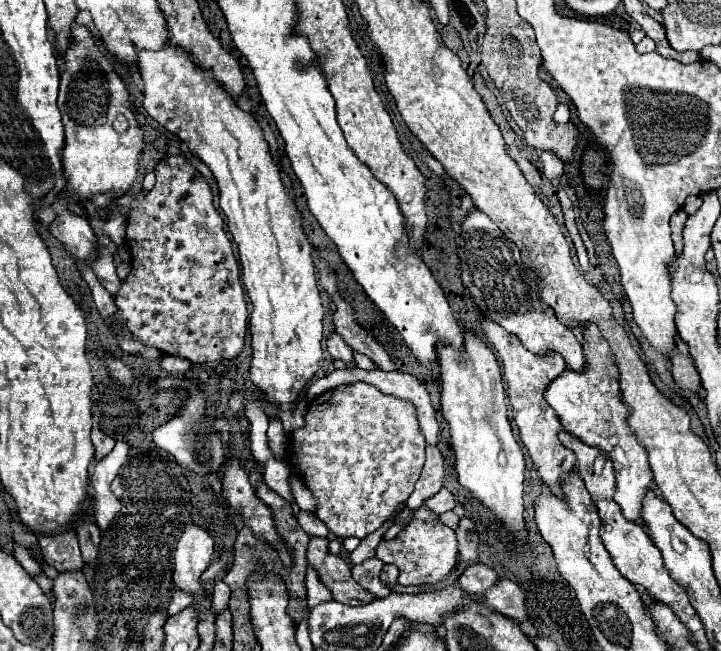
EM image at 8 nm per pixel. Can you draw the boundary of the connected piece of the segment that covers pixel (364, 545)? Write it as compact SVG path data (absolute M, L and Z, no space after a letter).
M401 504L399 506L399 510L396 510L391 514L391 516L384 522L383 526L377 529L373 534L369 534L367 537L360 541L359 546L350 553L350 562L351 564L361 564L361 562L374 557L375 555L375 548L381 541L383 534L387 532L387 530L393 525L394 520L396 519L397 515L404 510L406 507L405 504Z

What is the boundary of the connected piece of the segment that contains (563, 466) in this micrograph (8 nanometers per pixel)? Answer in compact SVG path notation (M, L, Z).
M483 318L481 326L483 326L483 334L485 334L487 342L491 344L491 348L495 350L495 354L501 362L503 380L507 382L507 394L509 394L509 402L511 402L511 408L513 408L513 420L519 426L519 436L525 444L525 448L529 450L529 456L531 456L541 480L549 484L553 494L561 496L561 486L559 486L561 476L575 466L575 454L559 442L557 434L563 426L561 426L557 414L553 412L553 408L549 408L549 404L545 404L543 390L547 388L547 384L555 376L559 376L567 368L567 364L557 352L549 352L549 354L543 354L543 356L529 352L517 340L517 336L509 334L507 330L503 330L493 320Z

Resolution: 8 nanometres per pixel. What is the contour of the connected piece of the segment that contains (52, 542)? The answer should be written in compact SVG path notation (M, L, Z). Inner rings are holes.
M73 530L53 534L53 536L41 536L39 546L45 562L61 572L79 572L85 566Z

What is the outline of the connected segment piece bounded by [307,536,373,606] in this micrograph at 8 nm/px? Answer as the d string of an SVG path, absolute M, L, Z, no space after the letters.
M309 536L307 560L313 568L317 568L319 578L331 590L333 598L345 604L353 604L353 606L369 604L373 596L353 580L351 566L341 556L331 554L327 546L329 546L329 538Z

